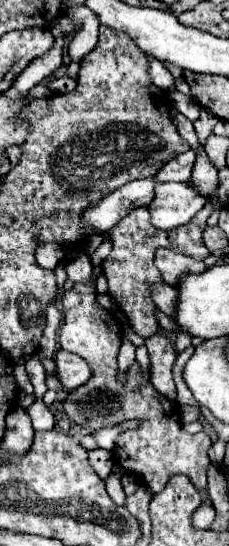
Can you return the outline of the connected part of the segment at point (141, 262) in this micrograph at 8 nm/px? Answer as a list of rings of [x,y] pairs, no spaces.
[[[135,209],[135,213],[129,213],[119,225],[115,225],[115,229],[107,231],[107,237],[111,239],[111,253],[109,257],[101,263],[103,273],[109,281],[109,295],[117,301],[117,305],[127,313],[127,317],[131,319],[131,327],[135,333],[143,335],[143,337],[151,337],[159,323],[155,319],[155,303],[151,299],[151,285],[161,281],[161,273],[159,269],[153,265],[153,255],[155,249],[159,247],[167,247],[171,251],[189,255],[193,259],[205,259],[209,257],[209,249],[205,247],[205,243],[201,241],[201,229],[195,233],[191,225],[183,225],[171,231],[161,231],[155,229],[149,221],[149,211],[143,209]]]

